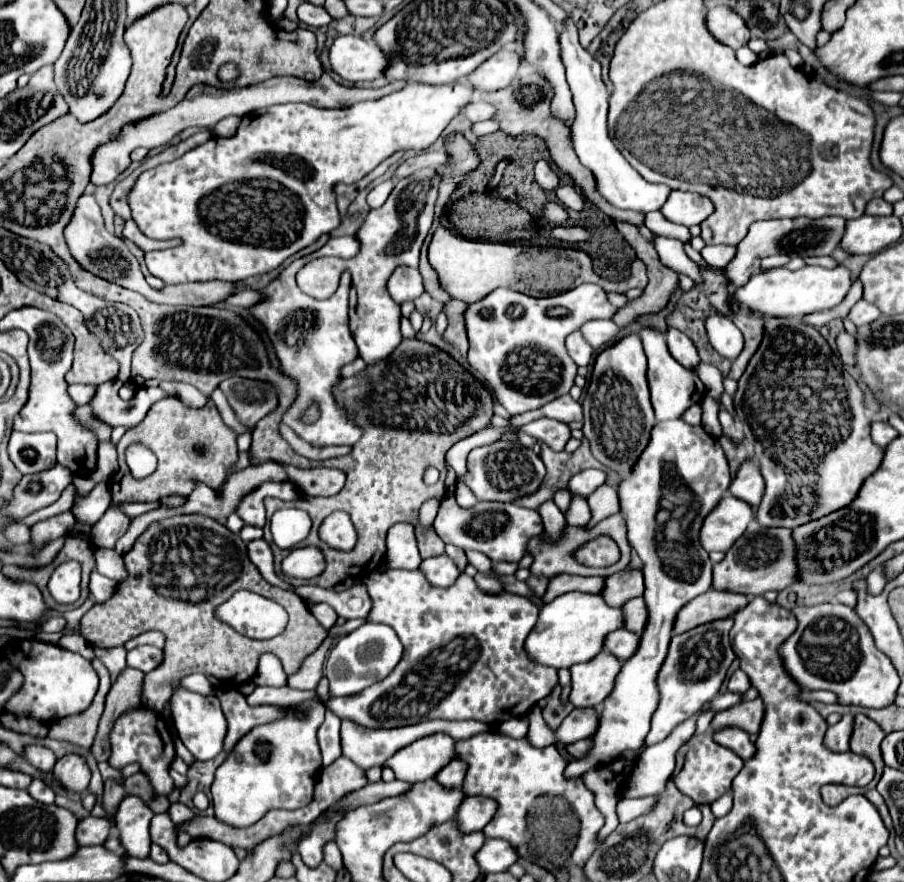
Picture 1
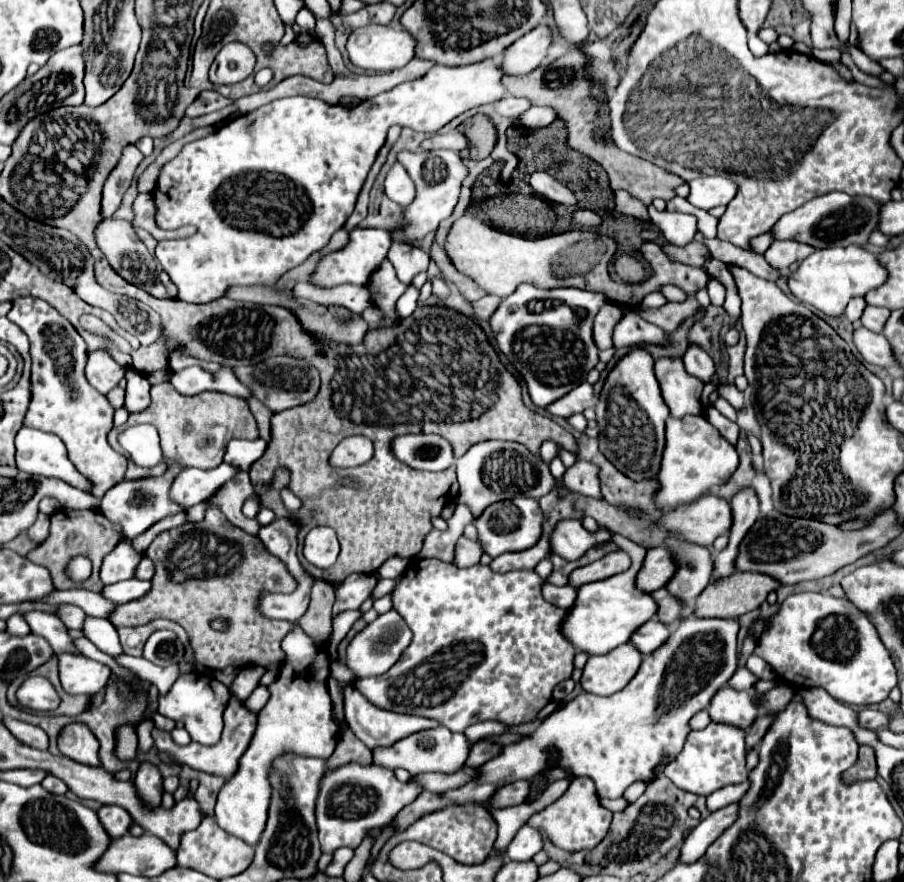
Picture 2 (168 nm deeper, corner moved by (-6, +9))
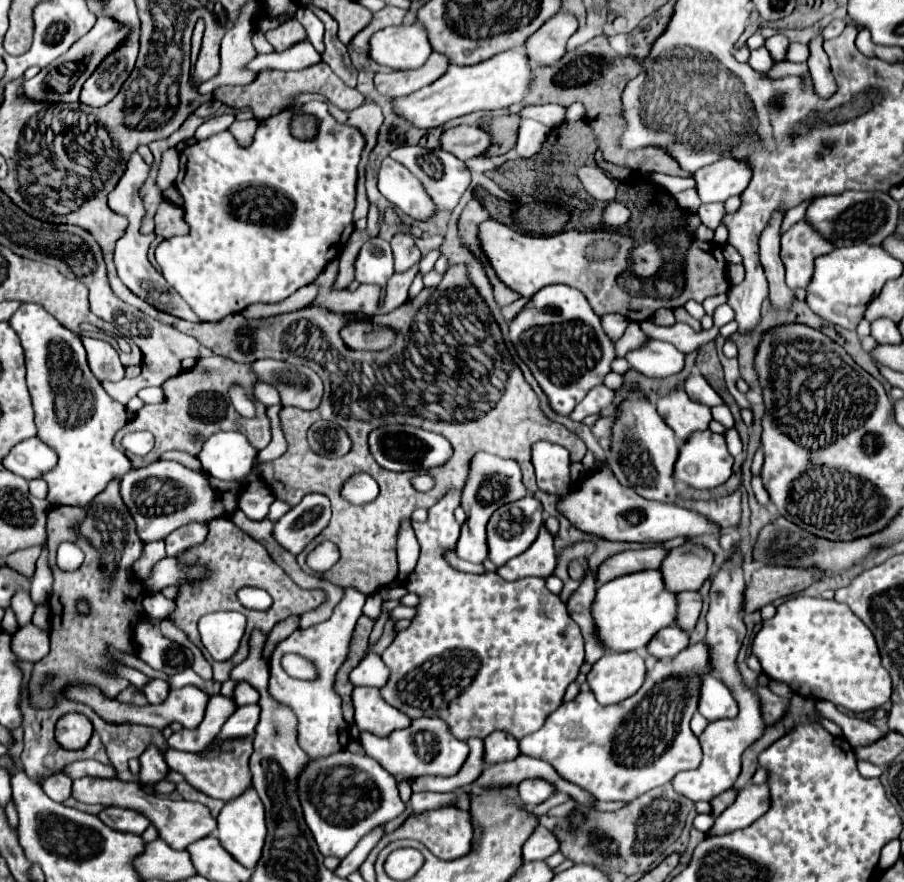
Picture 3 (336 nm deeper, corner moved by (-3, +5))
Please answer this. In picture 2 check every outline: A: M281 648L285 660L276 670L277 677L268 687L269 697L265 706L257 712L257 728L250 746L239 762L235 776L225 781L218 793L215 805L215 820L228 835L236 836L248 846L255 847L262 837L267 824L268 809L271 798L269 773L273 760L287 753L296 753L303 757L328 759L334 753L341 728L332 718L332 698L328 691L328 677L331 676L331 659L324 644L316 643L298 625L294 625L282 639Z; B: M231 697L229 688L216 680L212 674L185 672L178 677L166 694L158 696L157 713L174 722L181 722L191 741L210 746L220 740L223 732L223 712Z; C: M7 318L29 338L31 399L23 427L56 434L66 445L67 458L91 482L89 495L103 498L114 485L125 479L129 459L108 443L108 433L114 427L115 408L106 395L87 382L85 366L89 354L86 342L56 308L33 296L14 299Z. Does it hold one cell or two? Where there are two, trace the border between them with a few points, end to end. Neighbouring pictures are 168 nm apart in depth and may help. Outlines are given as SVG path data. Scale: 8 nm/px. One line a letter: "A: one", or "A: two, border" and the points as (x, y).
A: one
B: one
C: one

